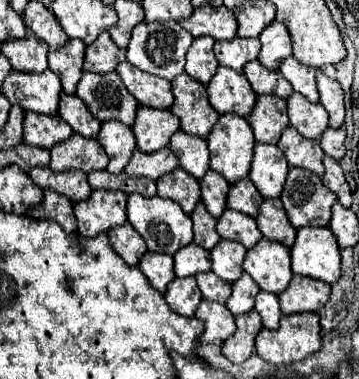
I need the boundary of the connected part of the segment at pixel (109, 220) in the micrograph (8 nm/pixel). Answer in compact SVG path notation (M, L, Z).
M97 189L87 201L75 203L75 217L83 237L97 237L127 223L127 195L123 191Z

